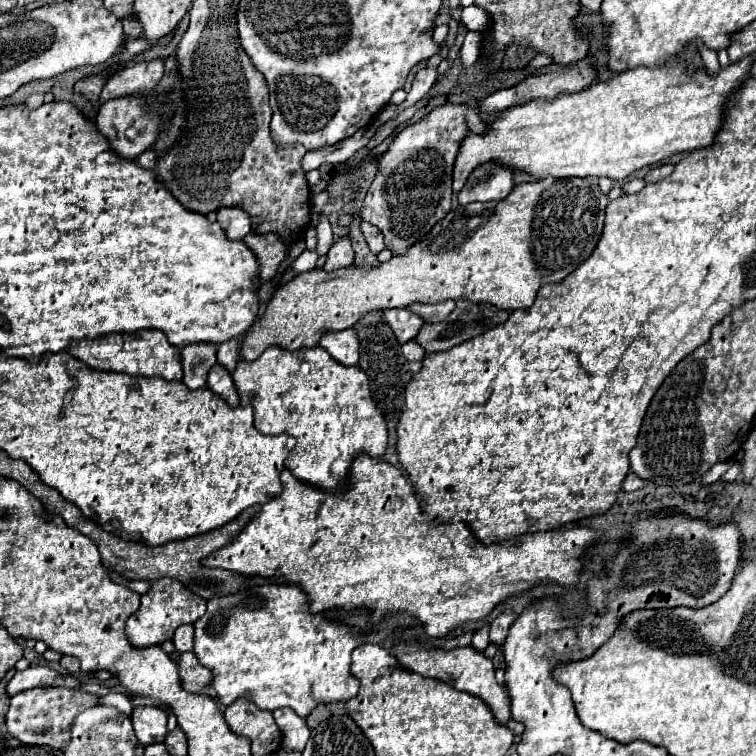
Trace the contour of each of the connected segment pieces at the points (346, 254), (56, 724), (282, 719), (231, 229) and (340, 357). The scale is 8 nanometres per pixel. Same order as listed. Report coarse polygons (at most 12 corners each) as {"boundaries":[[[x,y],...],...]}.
{"boundaries":[[[350,237],[332,243],[324,269],[334,271],[354,261]],[[64,687],[12,697],[4,727],[26,745],[62,749],[74,717],[96,705]],[[276,709],[274,719],[288,749],[302,751],[310,729],[292,709]],[[220,209],[218,223],[230,241],[250,233],[240,209]],[[354,329],[326,333],[320,341],[342,365],[358,365],[360,341]]]}

